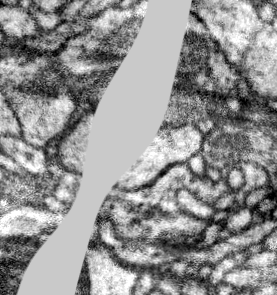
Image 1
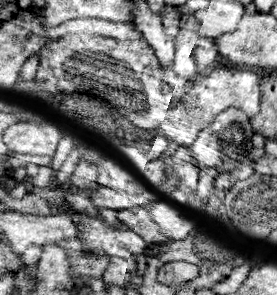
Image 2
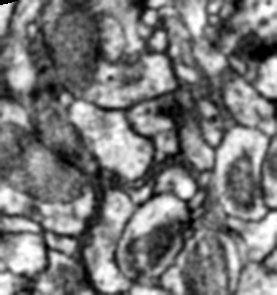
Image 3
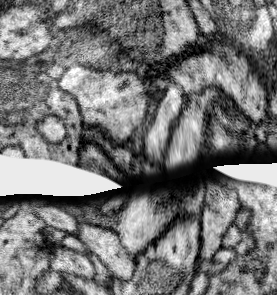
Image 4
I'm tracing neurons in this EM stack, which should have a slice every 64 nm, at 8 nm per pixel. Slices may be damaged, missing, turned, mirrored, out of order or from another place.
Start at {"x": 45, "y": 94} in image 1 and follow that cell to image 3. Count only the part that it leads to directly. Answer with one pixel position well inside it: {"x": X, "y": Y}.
{"x": 116, "y": 209}

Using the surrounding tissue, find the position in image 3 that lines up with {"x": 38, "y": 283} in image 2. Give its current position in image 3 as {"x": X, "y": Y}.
{"x": 245, "y": 10}

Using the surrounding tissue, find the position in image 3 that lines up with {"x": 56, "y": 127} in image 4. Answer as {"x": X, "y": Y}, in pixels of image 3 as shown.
{"x": 128, "y": 80}

